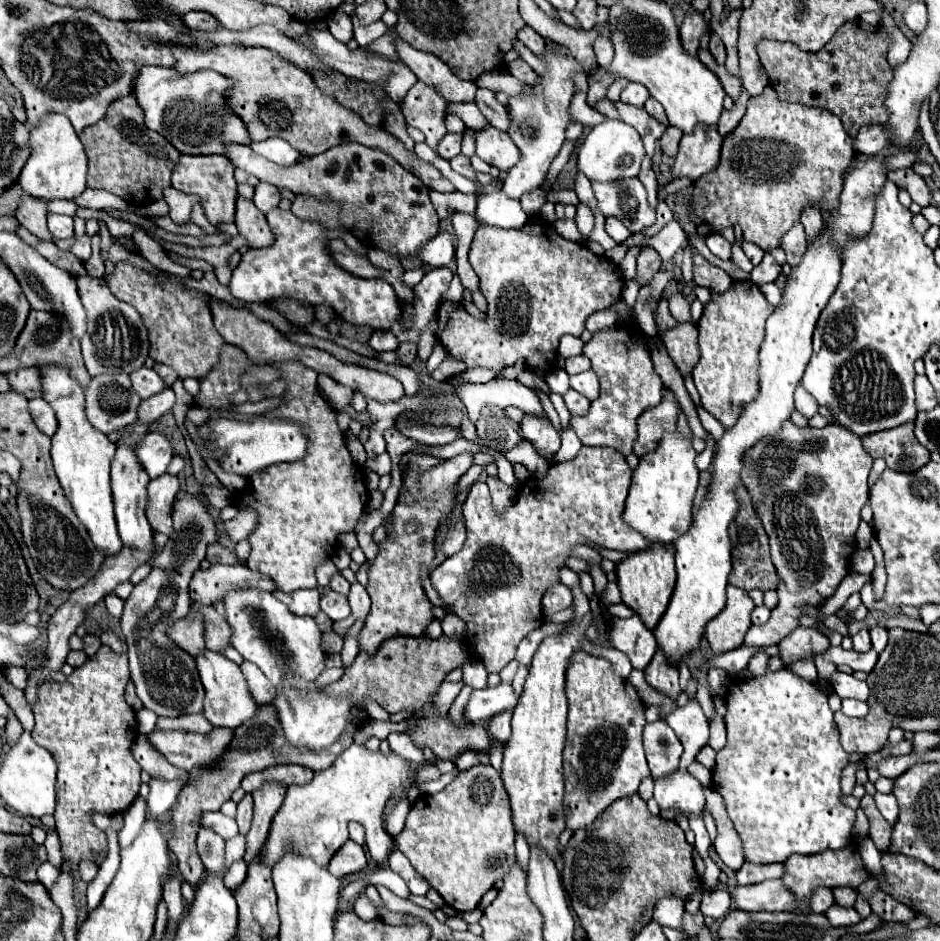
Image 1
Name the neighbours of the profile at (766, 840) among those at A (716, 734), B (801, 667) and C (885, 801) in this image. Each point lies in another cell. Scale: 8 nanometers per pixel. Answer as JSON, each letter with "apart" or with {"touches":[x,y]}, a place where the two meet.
{"A":{"touches":[726,736]},"B":{"touches":[800,676]},"C":"apart"}

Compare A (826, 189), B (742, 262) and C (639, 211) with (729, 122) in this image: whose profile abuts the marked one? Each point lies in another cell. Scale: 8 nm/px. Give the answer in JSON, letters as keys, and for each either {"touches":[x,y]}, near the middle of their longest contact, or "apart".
{"A":{"touches":[741,118]},"B":"apart","C":"apart"}

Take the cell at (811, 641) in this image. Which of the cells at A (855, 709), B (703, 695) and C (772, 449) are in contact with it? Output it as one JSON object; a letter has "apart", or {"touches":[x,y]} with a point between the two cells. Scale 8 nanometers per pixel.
{"A":"apart","B":"apart","C":{"touches":[787,635]}}

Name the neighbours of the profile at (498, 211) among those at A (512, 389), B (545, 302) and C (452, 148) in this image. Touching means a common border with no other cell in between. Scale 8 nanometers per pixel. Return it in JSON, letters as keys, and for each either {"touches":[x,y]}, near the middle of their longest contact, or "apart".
{"A":"apart","B":{"touches":[505,228]},"C":"apart"}

